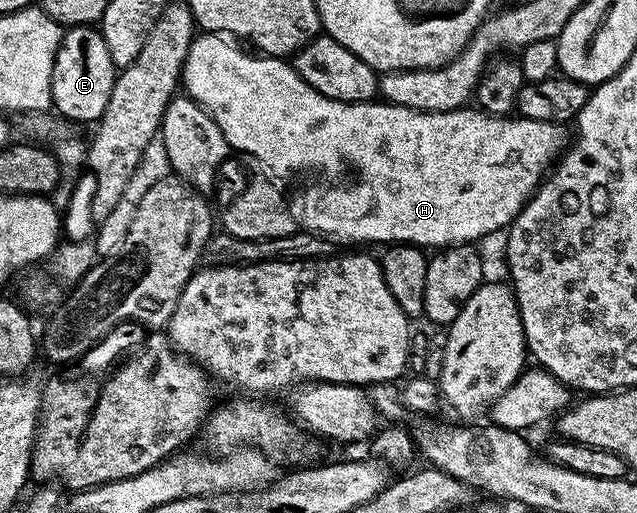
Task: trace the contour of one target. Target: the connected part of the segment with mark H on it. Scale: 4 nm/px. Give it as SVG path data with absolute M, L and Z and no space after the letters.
M201 32L196 37L186 56L186 62L182 67L180 83L183 85L184 95L190 96L201 109L207 113L223 130L223 138L227 138L230 149L234 153L246 152L249 156L257 156L257 160L270 173L273 172L313 172L324 164L357 164L361 171L361 181L353 184L350 188L313 188L309 192L309 205L299 212L299 220L308 231L316 232L317 235L328 238L330 241L338 240L341 244L381 244L388 246L394 242L402 244L416 244L428 246L437 250L442 246L454 244L468 244L478 242L484 236L492 232L508 229L513 219L521 212L521 207L528 202L530 196L537 191L537 185L545 179L552 165L556 164L559 157L567 147L565 140L565 124L552 124L551 122L539 122L538 120L526 120L524 118L506 118L504 116L488 116L485 112L473 106L456 108L450 112L420 112L403 106L395 106L384 102L370 102L368 104L348 104L327 98L319 94L303 77L293 69L292 63L275 56L264 54L248 56L232 39L215 32Z

